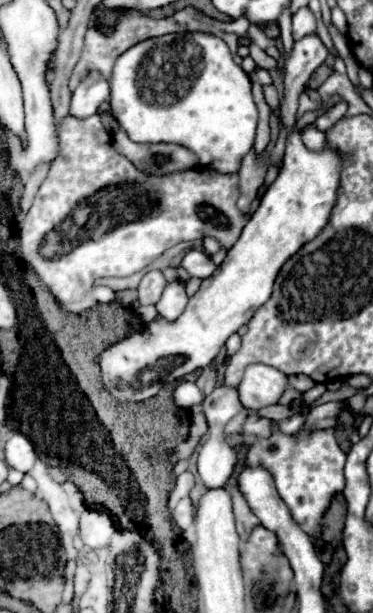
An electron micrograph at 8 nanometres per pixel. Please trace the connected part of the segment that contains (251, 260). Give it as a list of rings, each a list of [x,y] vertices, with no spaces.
[[[316,33],[296,41],[286,57],[284,99],[278,109],[282,125],[288,127],[282,169],[262,197],[260,207],[246,223],[240,239],[232,245],[226,259],[216,269],[214,277],[202,281],[200,289],[190,297],[184,313],[176,321],[168,321],[158,315],[154,321],[142,323],[142,331],[126,335],[98,355],[100,381],[116,401],[144,401],[154,397],[164,383],[212,365],[226,339],[236,333],[240,325],[248,323],[256,307],[268,301],[280,267],[308,239],[314,239],[326,227],[328,215],[336,203],[342,159],[328,147],[320,153],[308,151],[300,139],[300,131],[296,129],[298,97],[306,89],[310,75],[326,61],[326,57],[328,49]]]

